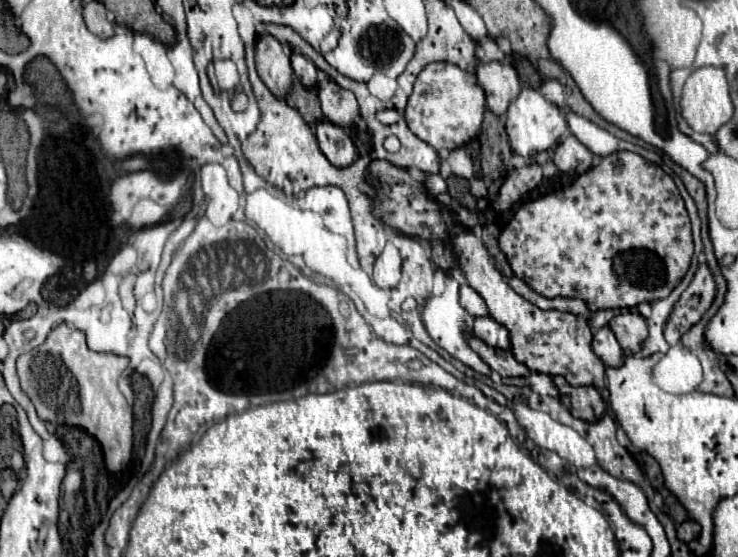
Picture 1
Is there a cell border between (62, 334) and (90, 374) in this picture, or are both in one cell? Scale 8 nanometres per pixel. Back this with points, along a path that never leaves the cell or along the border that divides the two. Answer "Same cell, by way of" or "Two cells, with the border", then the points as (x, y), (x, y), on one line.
Same cell, by way of (67, 357)

